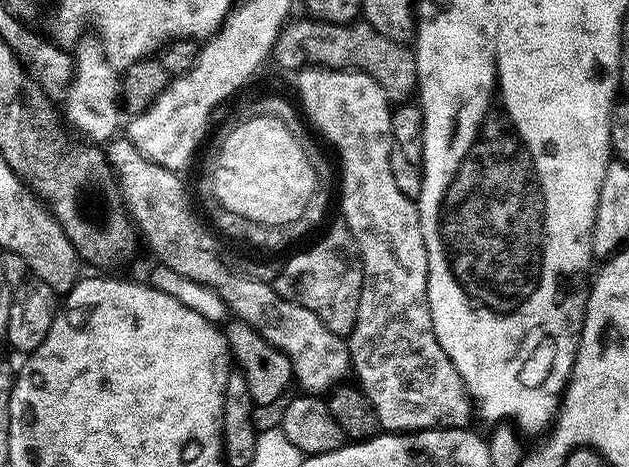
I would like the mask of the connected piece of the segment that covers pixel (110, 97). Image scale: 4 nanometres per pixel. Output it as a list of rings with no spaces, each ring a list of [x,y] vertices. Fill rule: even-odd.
[[[86,34],[81,37],[81,39],[78,40],[76,44],[76,50],[78,50],[78,56],[77,52],[76,55],[73,57],[72,60],[72,79],[68,85],[68,91],[65,93],[66,96],[66,112],[64,108],[64,116],[67,121],[68,119],[71,120],[72,123],[75,124],[76,127],[79,128],[80,131],[83,132],[84,135],[86,136],[91,136],[92,139],[94,140],[103,140],[103,142],[109,141],[111,137],[115,135],[118,131],[118,102],[120,103],[120,76],[119,73],[115,71],[115,68],[110,62],[110,57],[108,55],[107,49],[103,47],[103,45],[100,43],[100,40],[97,35],[94,34]]]

